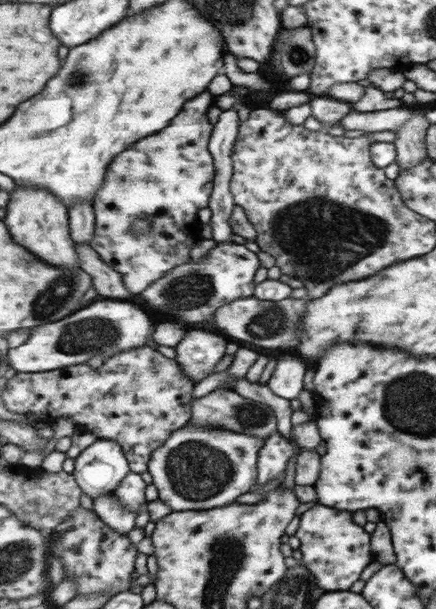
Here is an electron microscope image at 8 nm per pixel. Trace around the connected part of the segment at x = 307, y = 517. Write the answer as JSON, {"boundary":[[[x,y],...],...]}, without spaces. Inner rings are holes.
{"boundary":[[[317,503],[300,515],[301,523],[296,531],[303,553],[302,565],[317,579],[319,586],[327,592],[348,591],[364,573],[364,569],[375,561],[371,548],[371,533],[354,522],[351,511],[342,511]]]}

